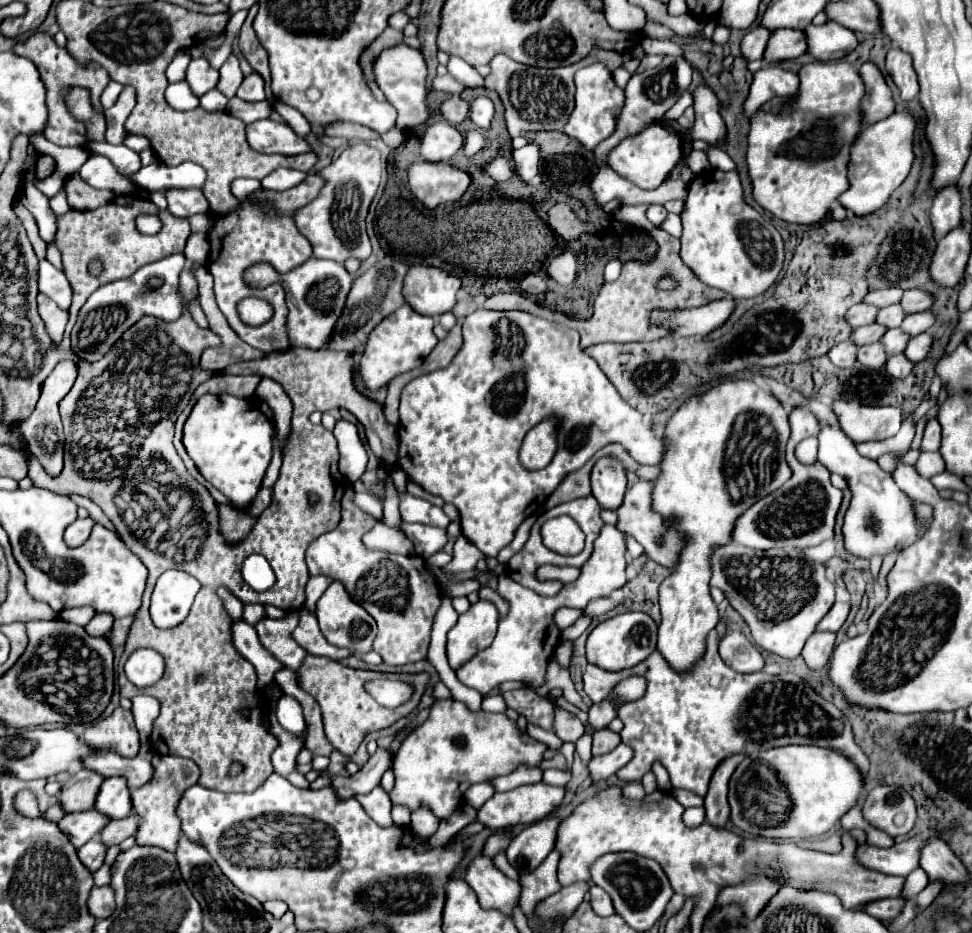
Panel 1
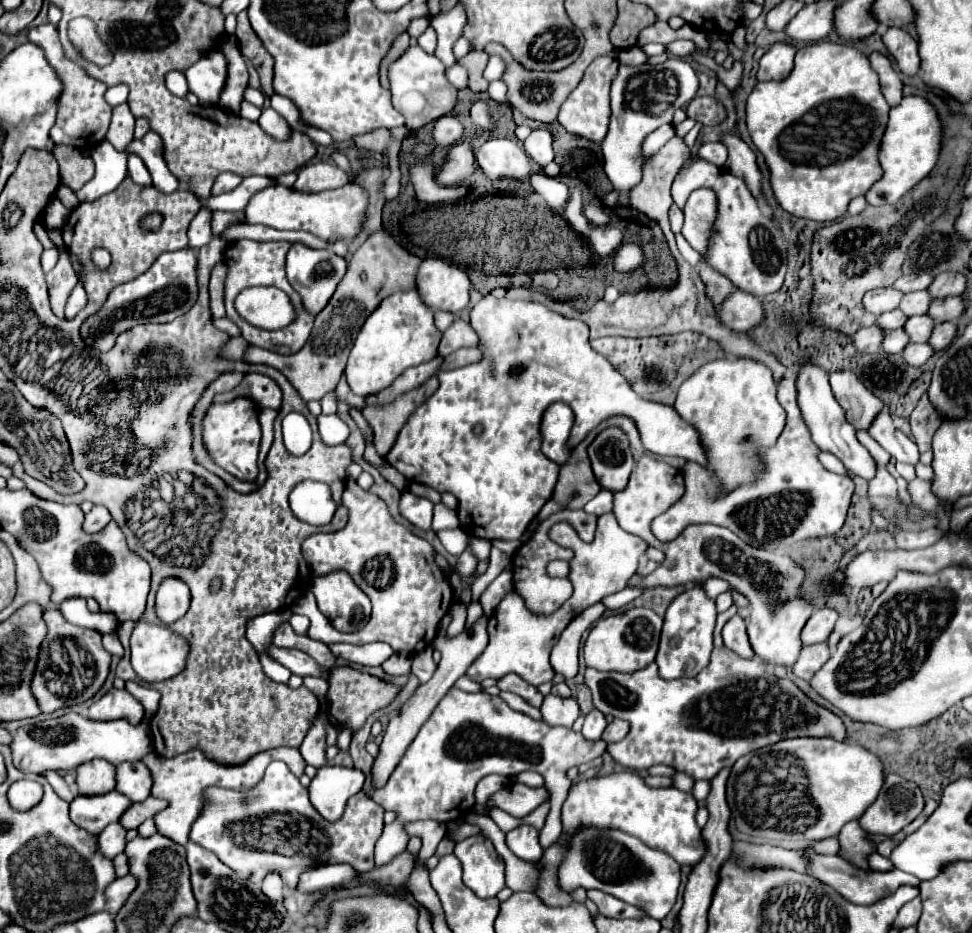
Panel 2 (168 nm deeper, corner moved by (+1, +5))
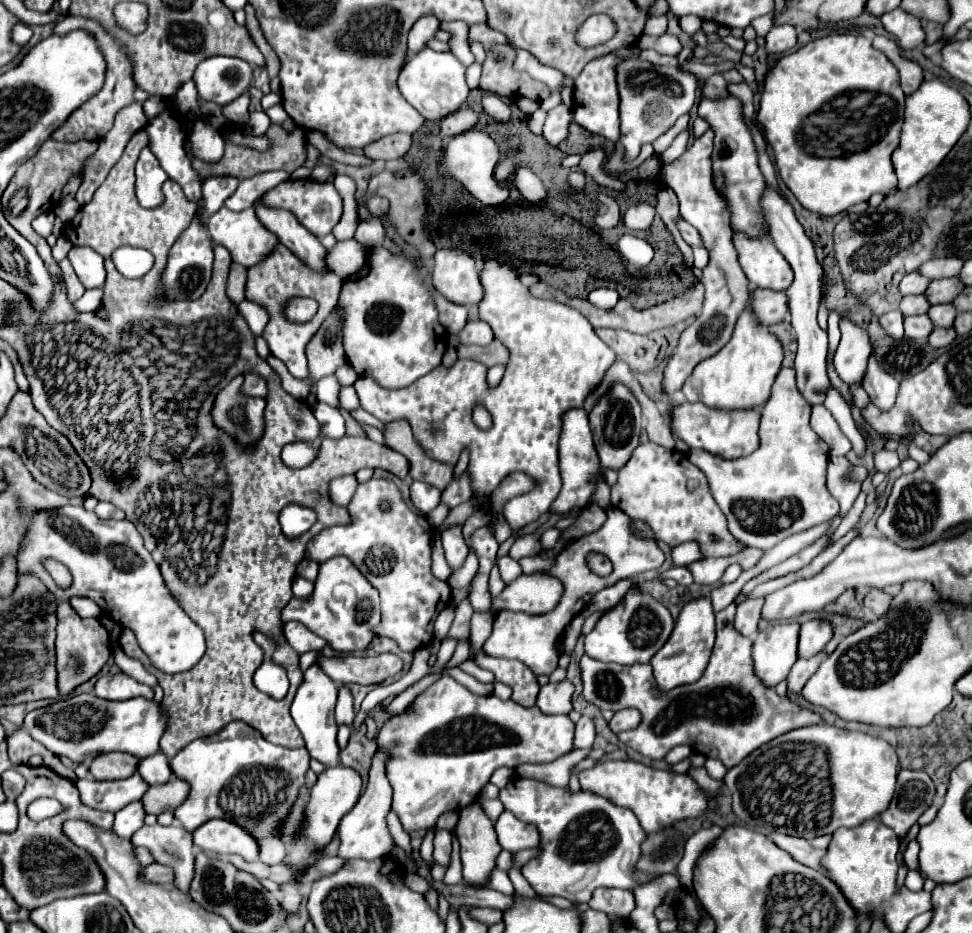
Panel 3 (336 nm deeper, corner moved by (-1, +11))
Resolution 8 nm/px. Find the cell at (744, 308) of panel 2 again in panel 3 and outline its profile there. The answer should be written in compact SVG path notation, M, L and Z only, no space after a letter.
M758 288L752 298L752 310L758 316L760 324L766 324L766 326L778 324L788 314L788 296L786 292Z

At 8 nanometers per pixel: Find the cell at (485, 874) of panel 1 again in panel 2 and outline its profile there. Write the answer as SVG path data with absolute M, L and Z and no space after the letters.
M470 836L456 844L456 858L464 870L464 884L478 898L494 898L504 888L502 858L486 836Z

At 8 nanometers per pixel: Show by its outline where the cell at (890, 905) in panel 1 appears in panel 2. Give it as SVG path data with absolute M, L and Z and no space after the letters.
M808 848L808 856L810 856L810 874L814 878L818 878L820 882L832 886L838 894L842 894L846 900L854 902L854 904L862 904L862 906L870 906L886 896L890 896L898 886L902 884L912 884L918 886L918 878L912 874L903 872L902 870L893 869L890 872L874 872L874 870L862 870L858 866L854 866L852 862L844 860L842 856L824 856L824 854L816 854L812 848Z

